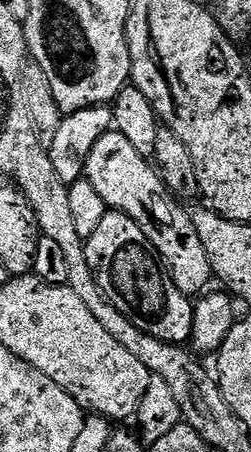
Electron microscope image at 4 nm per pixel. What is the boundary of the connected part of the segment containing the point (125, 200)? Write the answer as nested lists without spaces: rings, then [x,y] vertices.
[[[113,129],[107,131],[104,137],[100,137],[100,141],[96,141],[96,145],[92,145],[92,153],[88,153],[84,178],[92,185],[92,189],[96,189],[96,193],[100,193],[107,208],[122,211],[140,225],[144,237],[148,237],[151,247],[160,256],[166,270],[170,272],[171,281],[176,285],[176,289],[180,289],[180,293],[198,297],[211,286],[209,283],[212,283],[212,272],[208,253],[204,253],[204,245],[200,245],[200,237],[196,237],[196,225],[190,220],[190,211],[182,208],[185,206],[171,195],[162,183],[162,178],[158,176],[157,170],[152,166],[151,160],[145,155],[136,153],[134,146],[119,131]]]

